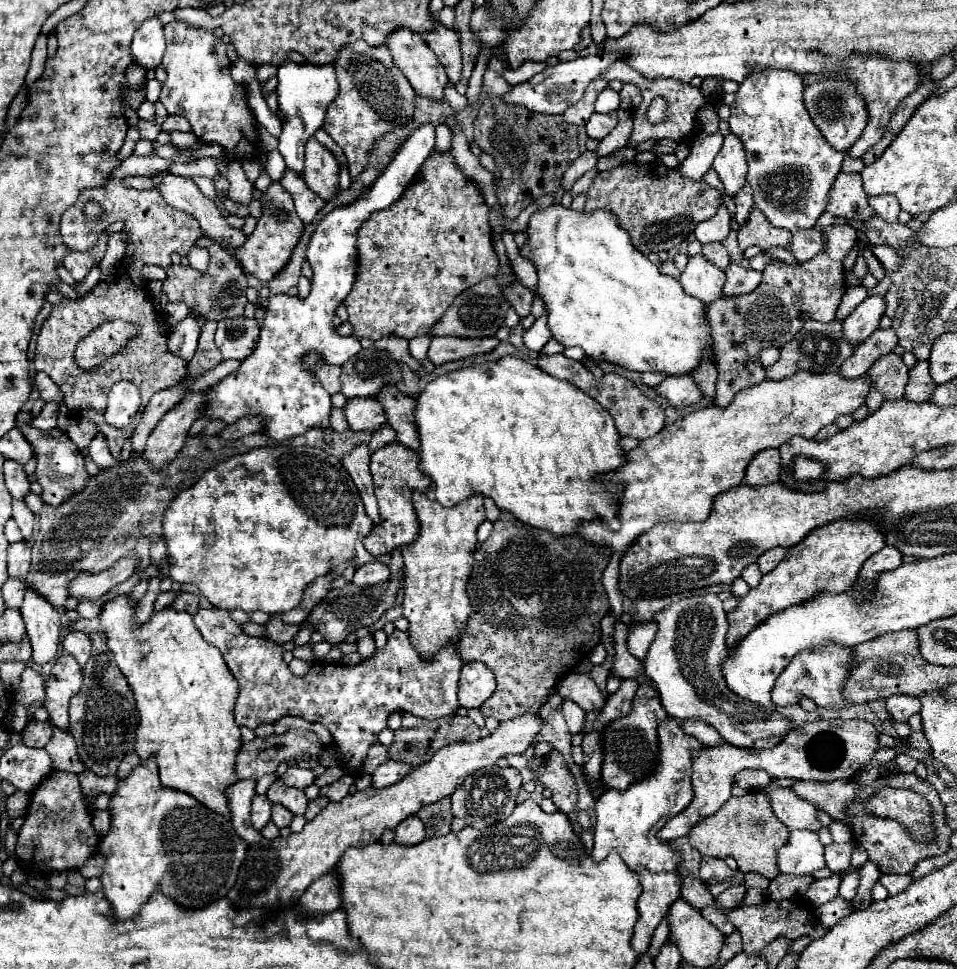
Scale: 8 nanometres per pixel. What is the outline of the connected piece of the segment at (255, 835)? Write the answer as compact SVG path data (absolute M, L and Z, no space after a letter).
M246 779L246 781L236 781L228 785L224 791L228 799L232 827L246 843L256 843L256 839L262 839L260 831L254 829L250 823L250 801L254 797L254 787L256 787L256 781Z

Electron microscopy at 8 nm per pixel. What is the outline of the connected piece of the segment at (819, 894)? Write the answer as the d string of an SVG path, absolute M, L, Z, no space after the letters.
M833 873L828 878L816 879L810 889L806 891L806 899L812 901L816 907L832 901L838 895L843 873Z

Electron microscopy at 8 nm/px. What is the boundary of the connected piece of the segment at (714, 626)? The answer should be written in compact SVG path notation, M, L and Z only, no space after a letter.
M716 595L686 597L656 613L654 621L658 623L658 633L642 665L644 673L656 683L662 705L670 717L704 719L718 729L724 741L736 747L752 747L754 739L786 736L790 732L792 721L782 713L772 711L768 717L758 703L752 703L728 691L728 687L722 683L724 679L718 667L710 669L706 675L706 665L720 665L726 653L728 619L722 609L722 601Z

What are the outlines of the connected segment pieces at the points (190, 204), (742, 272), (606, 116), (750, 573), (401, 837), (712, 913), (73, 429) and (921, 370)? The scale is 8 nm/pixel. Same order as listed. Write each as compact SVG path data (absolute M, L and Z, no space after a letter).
M170 171L154 173L154 175L150 175L150 179L154 181L154 187L156 187L158 193L166 199L166 203L172 205L172 207L176 207L176 209L180 209L180 211L192 213L192 215L198 219L200 227L206 231L206 235L208 235L210 239L216 239L216 241L222 243L222 245L230 245L230 251L234 251L236 247L240 247L240 243L244 243L244 239L246 239L244 231L230 227L230 225L224 221L224 217L220 215L220 211L218 211L218 207L214 205L214 201L208 199L208 197L198 189L198 185L196 185L192 179L174 175L174 173L170 173Z
M730 265L726 267L726 277L728 279L722 287L724 297L738 297L738 295L746 295L754 291L762 279L762 273L754 269L744 269L740 265Z
M616 111L612 113L594 113L586 123L586 133L592 139L604 139L618 123Z
M756 563L748 565L748 567L742 571L742 579L744 579L750 587L758 587L758 583L760 583L760 579L762 579L762 573L760 573L758 565L756 565Z
M410 815L408 819L404 819L404 823L400 823L396 827L396 839L398 843L404 845L416 845L426 837L426 829L422 825L422 821L418 819L418 815Z
M708 907L708 909L702 913L702 917L704 917L706 921L710 921L716 929L720 929L724 935L730 935L730 933L734 931L734 925L728 921L728 917L726 917L720 909Z
M78 419L78 421L74 421L70 427L68 427L68 437L76 443L76 447L78 449L84 449L84 447L88 447L88 443L94 439L94 435L98 433L96 431L96 427L92 427L92 423L88 423L88 421L84 421L84 419Z
M916 361L916 365L908 373L908 383L906 383L906 393L910 401L928 401L932 391L936 389L936 383L932 383L932 377L928 373L928 363L926 361Z

